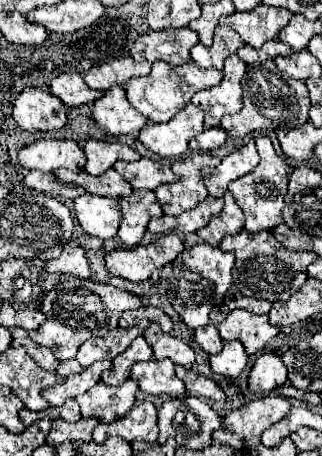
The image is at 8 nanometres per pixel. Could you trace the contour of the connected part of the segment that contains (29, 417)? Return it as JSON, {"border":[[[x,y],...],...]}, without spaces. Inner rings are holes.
{"border":[[[22,409],[20,411],[20,419],[24,421],[24,425],[32,425],[34,421],[40,421],[40,419],[54,419],[54,409],[48,409],[48,411],[28,411],[28,409]]]}

